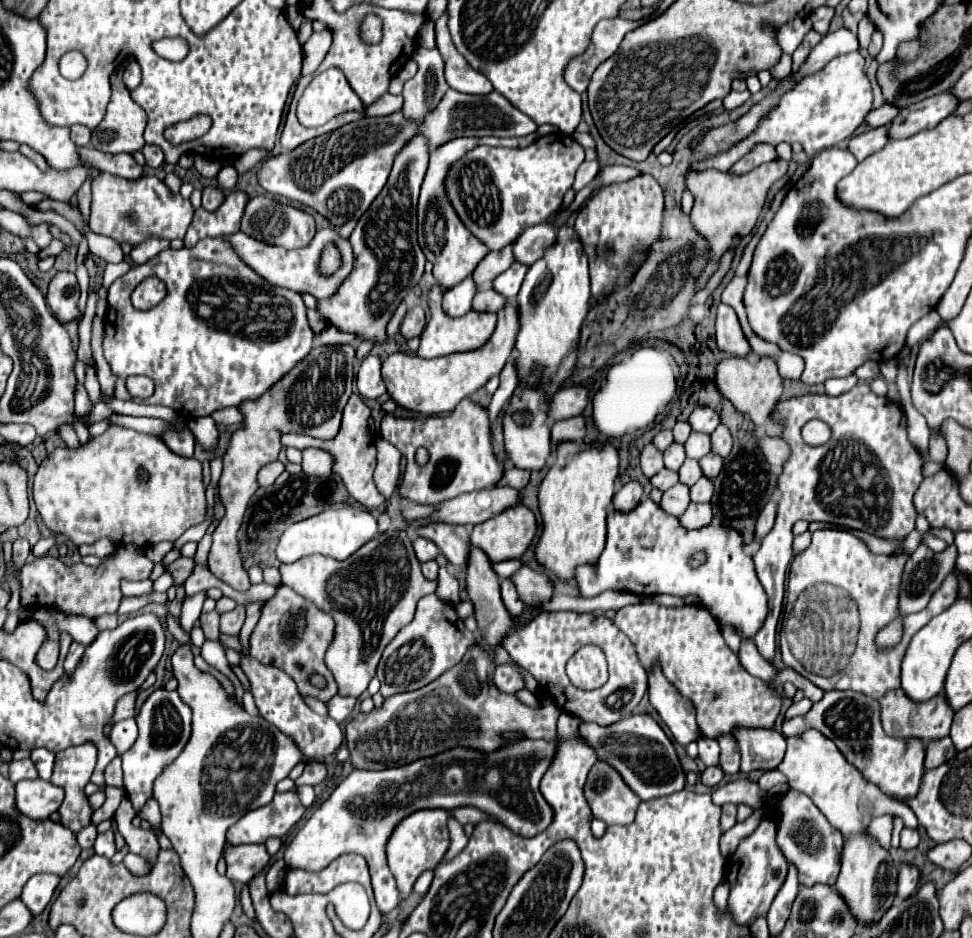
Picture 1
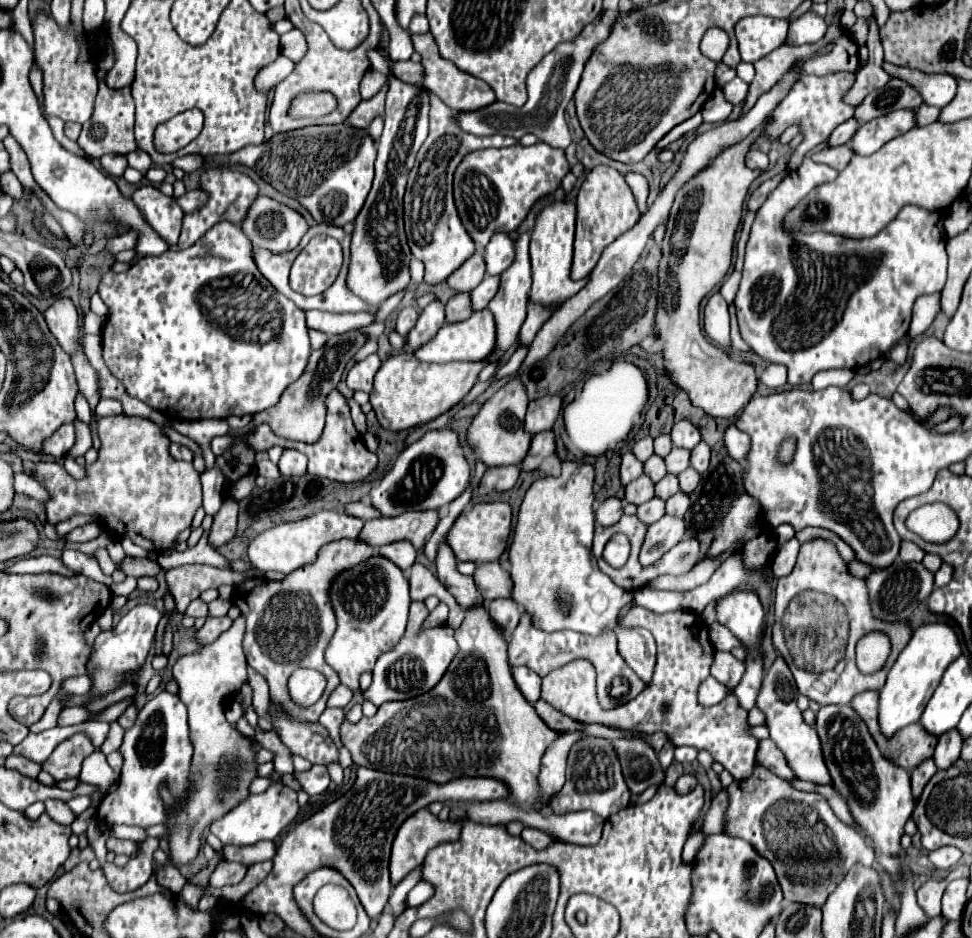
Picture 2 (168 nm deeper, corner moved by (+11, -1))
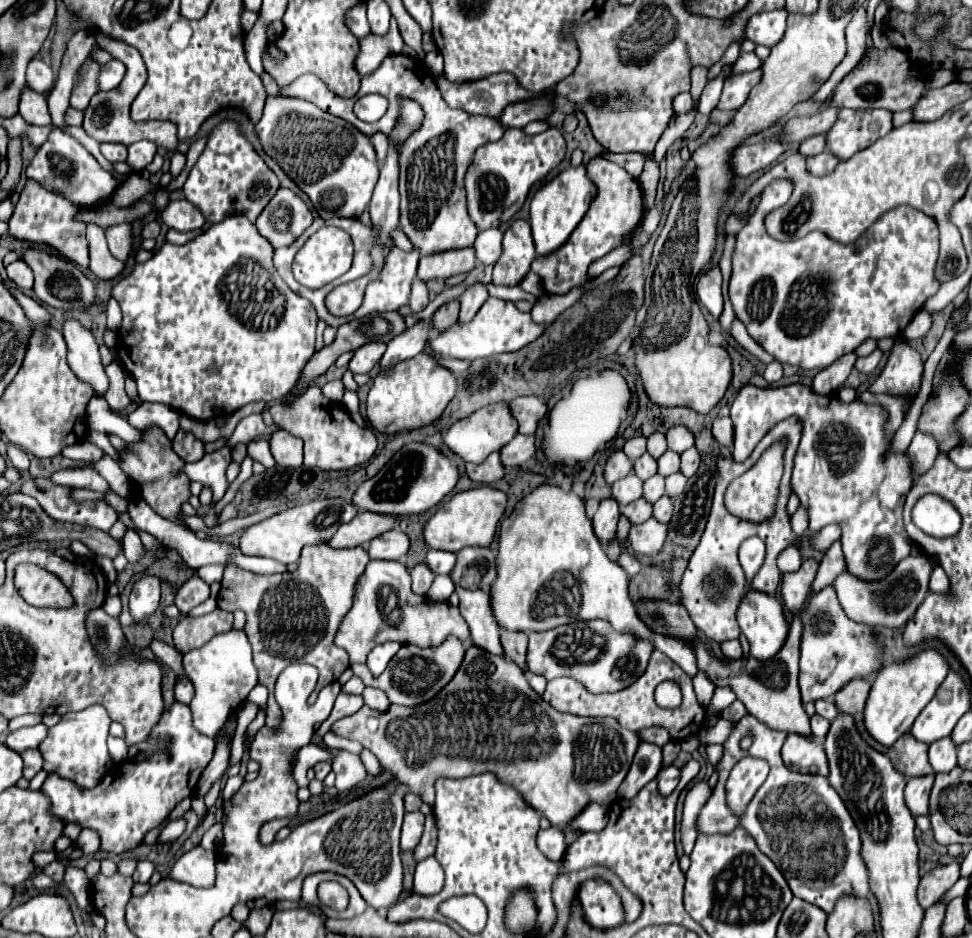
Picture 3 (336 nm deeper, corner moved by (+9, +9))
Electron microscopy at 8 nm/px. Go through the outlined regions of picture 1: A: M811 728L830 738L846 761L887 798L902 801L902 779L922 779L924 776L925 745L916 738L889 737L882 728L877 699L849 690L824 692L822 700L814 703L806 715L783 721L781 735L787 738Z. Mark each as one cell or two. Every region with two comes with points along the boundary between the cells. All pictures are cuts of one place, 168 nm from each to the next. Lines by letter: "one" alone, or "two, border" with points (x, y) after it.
A: one

